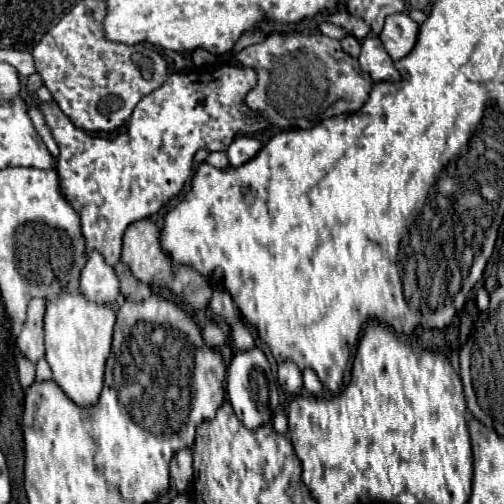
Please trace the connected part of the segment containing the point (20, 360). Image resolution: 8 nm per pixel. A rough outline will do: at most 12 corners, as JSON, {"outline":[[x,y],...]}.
{"outline":[[18,353],[18,375],[22,387],[34,383],[34,363]]}

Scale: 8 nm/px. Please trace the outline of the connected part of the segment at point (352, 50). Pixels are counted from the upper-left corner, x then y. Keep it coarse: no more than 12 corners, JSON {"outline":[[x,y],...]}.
{"outline":[[344,37],[342,49],[350,57],[360,55],[360,41],[354,37]]}

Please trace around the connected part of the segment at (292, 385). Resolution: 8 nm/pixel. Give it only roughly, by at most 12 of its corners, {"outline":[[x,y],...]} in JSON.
{"outline":[[292,361],[278,365],[278,383],[284,393],[302,389],[302,373]]}

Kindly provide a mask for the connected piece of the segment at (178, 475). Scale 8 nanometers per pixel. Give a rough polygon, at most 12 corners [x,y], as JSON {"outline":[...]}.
{"outline":[[192,449],[176,451],[170,477],[178,493],[192,479]]}

